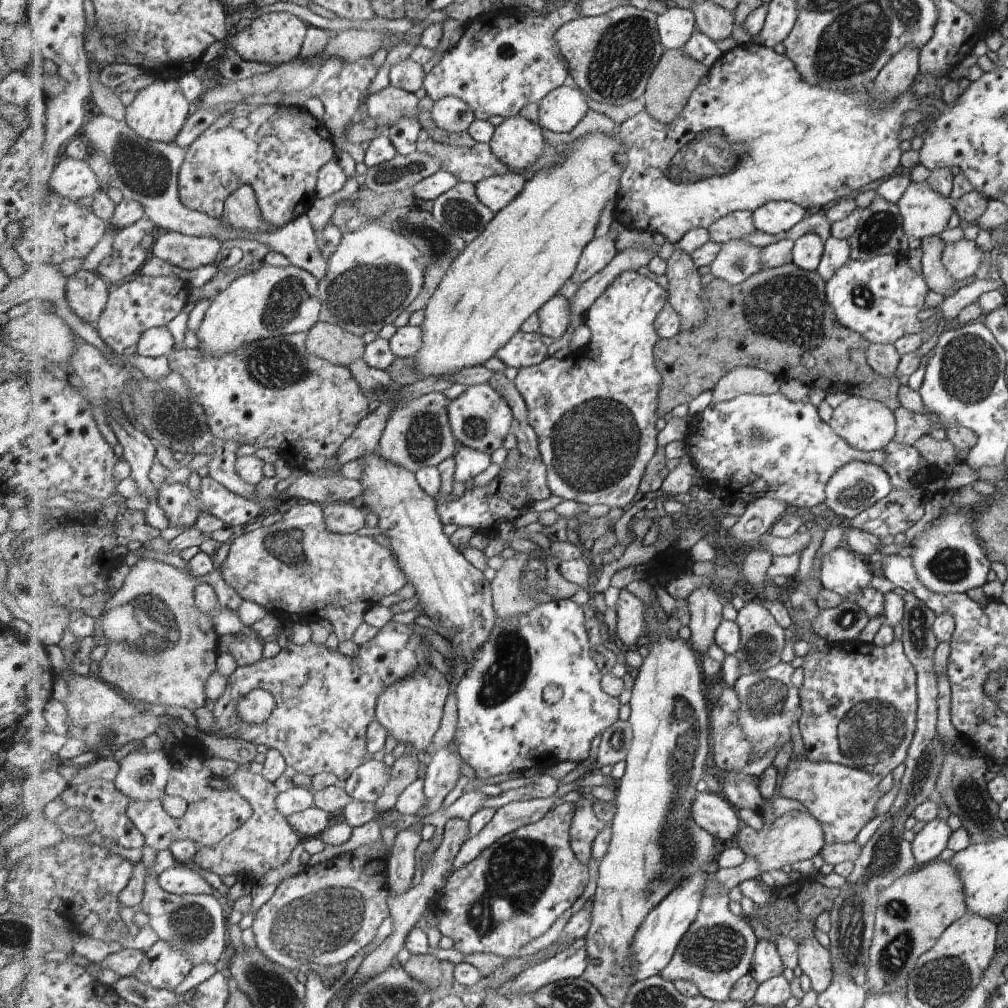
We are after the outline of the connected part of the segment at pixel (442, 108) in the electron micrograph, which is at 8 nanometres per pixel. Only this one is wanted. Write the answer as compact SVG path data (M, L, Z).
M455 96L439 100L433 108L433 115L438 126L449 133L465 133L478 120L470 104Z

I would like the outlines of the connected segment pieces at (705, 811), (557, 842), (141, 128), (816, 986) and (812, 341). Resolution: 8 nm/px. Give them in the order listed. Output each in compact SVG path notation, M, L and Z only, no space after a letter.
M699 792L692 805L693 817L716 838L732 840L737 838L744 820L739 809L728 798L714 792Z
M564 803L540 822L505 836L476 860L456 869L446 888L434 898L438 928L454 940L454 948L464 955L493 952L503 957L516 956L528 942L546 934L578 902L590 884L590 868L579 859L572 844L571 828L576 813L576 803Z
M158 79L138 92L134 102L127 107L126 120L136 133L148 140L174 143L182 134L191 117L192 104L181 89L179 79Z
M804 936L804 942L798 946L800 966L803 972L812 980L812 988L821 995L825 990L828 990L833 983L835 975L835 964L833 954L830 948L824 946L816 937Z
M795 262L790 263L781 267L774 267L771 269L764 269L758 274L751 276L746 282L740 285L734 285L726 279L716 278L711 285L708 286L709 289L704 292L710 298L710 304L714 304L718 310L712 310L711 318L708 318L708 322L702 326L700 329L694 331L682 331L677 334L674 338L661 339L654 354L656 354L656 366L662 371L662 376L664 376L664 382L662 382L662 390L660 393L661 403L660 408L658 408L658 415L661 417L668 412L672 412L676 406L680 404L692 402L693 398L700 398L700 393L705 390L714 390L716 384L720 382L723 378L726 378L732 370L736 370L739 366L753 366L753 367L763 367L764 370L771 371L772 374L777 375L781 380L787 378L797 378L802 382L806 383L809 387L826 387L829 383L836 383L836 386L832 386L832 390L839 391L844 390L844 386L854 386L860 384L866 384L870 386L874 380L876 380L876 400L880 400L887 407L889 407L893 412L900 406L900 398L898 388L901 385L898 381L899 377L881 377L869 363L869 358L867 357L867 352L870 350L871 346L874 344L865 334L858 332L857 330L845 327L837 318L837 312L833 307L833 304L829 301L829 296L827 293L827 280L818 271L809 271L801 266L798 266Z

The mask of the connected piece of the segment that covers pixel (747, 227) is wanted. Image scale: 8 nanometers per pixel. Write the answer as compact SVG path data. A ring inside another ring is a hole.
M738 211L721 218L710 228L712 241L722 244L743 239L757 229L755 223L755 212Z

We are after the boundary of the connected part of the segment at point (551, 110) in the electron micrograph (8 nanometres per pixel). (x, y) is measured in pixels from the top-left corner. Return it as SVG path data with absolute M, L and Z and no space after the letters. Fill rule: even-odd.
M562 85L541 102L541 124L560 134L572 132L591 112L588 93Z

